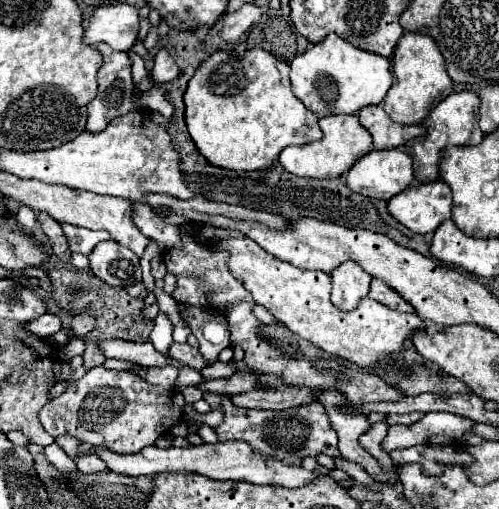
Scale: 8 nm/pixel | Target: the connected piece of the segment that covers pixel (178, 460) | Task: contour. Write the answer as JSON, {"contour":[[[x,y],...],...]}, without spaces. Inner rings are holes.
{"contour":[[[228,441],[228,443],[214,443],[214,445],[204,443],[204,445],[190,445],[186,449],[178,449],[178,447],[160,449],[156,445],[150,445],[132,455],[120,455],[104,447],[80,443],[80,453],[96,453],[112,473],[130,475],[130,477],[140,477],[140,475],[152,477],[158,473],[196,473],[196,475],[204,475],[208,479],[220,479],[220,481],[230,479],[230,481],[248,481],[248,483],[262,483],[262,485],[278,483],[286,487],[302,487],[320,475],[318,471],[306,471],[302,467],[286,465],[282,461],[262,461],[262,457],[258,457],[250,449],[250,445],[242,445],[242,441]]]}

